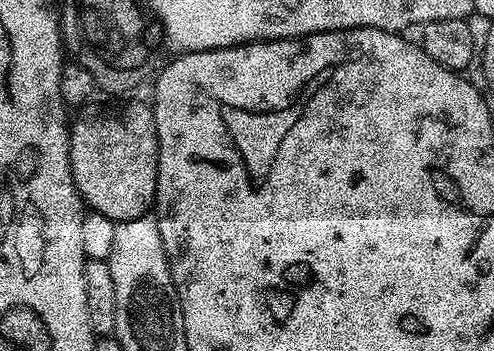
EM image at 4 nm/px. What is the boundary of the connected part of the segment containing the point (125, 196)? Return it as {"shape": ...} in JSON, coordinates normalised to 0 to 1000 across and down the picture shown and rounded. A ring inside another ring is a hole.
{"shape":[[[229,288],[223,305],[188,305],[166,313],[156,342],[146,342],[140,368],[140,456],[148,484],[148,513],[156,530],[156,544],[164,556],[174,593],[186,595],[200,610],[213,610],[221,624],[237,635],[255,635],[267,624],[279,624],[296,610],[312,587],[318,553],[318,370],[314,368],[314,333],[310,330],[308,302],[294,293],[253,293],[243,305],[243,291]]]}

